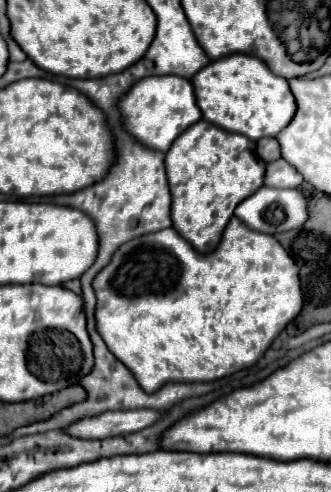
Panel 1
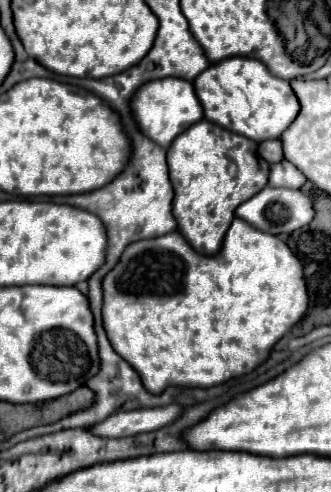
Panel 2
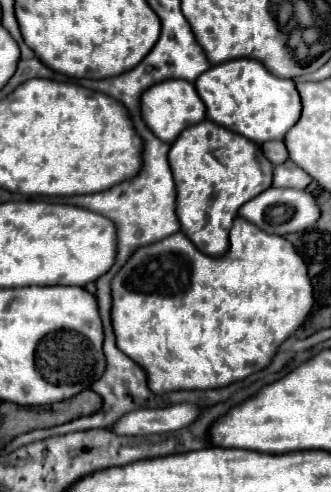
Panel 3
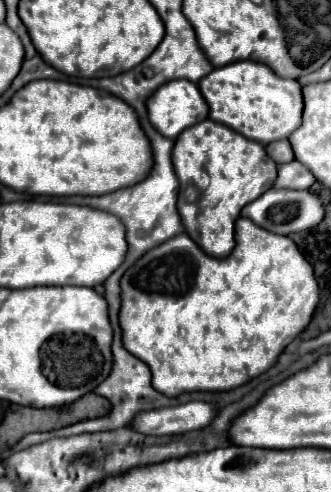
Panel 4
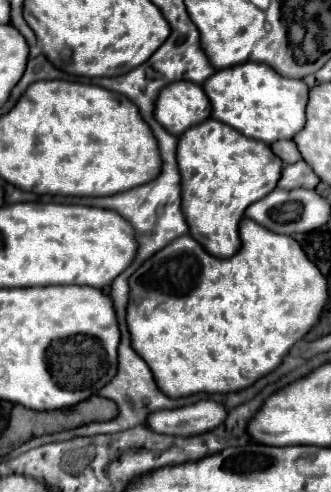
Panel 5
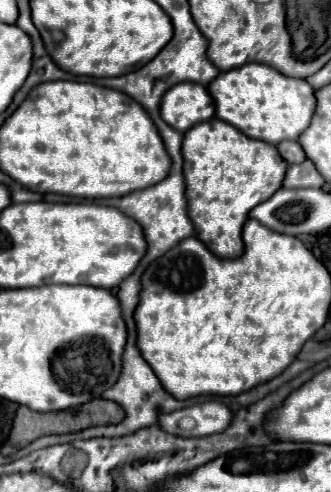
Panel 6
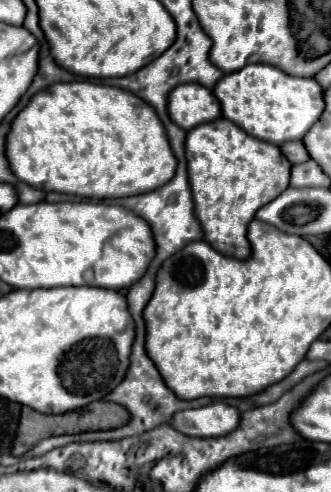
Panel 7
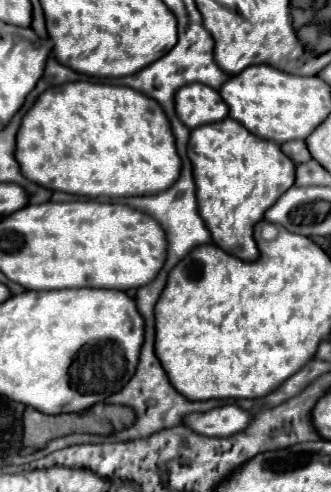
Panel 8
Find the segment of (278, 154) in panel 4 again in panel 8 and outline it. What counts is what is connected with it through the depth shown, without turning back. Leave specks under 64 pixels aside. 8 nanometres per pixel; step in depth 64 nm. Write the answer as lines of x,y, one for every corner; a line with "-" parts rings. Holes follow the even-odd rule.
292,140
288,144
282,144
282,152
286,156
290,156
296,164
312,160
312,154
310,154
310,150
308,150
308,146
306,146
304,140

